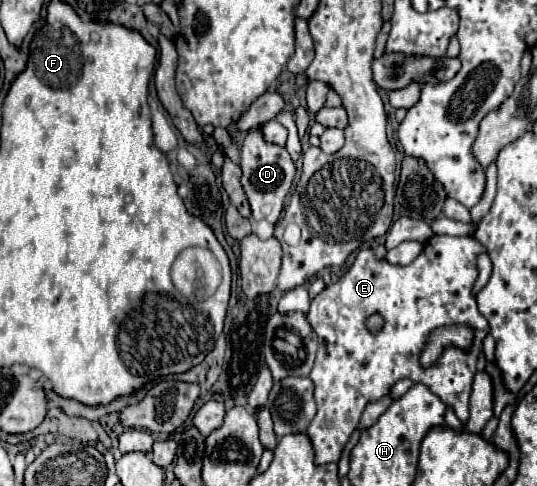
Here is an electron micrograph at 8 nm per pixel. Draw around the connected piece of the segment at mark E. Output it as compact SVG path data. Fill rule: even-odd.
M431 236L425 242L423 252L409 266L391 266L385 260L377 260L373 250L365 248L357 252L353 266L339 282L327 286L311 302L307 322L317 334L319 350L309 374L315 384L317 414L307 436L315 450L315 464L339 462L341 450L357 428L363 408L369 402L387 396L391 386L401 378L423 382L435 396L453 408L463 424L469 420L465 424L467 432L479 434L483 430L493 416L493 388L487 374L475 376L475 366L483 350L483 340L489 334L489 322L477 310L471 288L479 274L477 256L485 252L487 248L475 236ZM377 312L385 318L385 326L373 336L367 332L365 320ZM457 322L465 322L477 330L471 354L449 350L449 354L441 356L441 364L421 370L421 366L417 366L417 354L421 352L421 346L425 346L429 330Z

